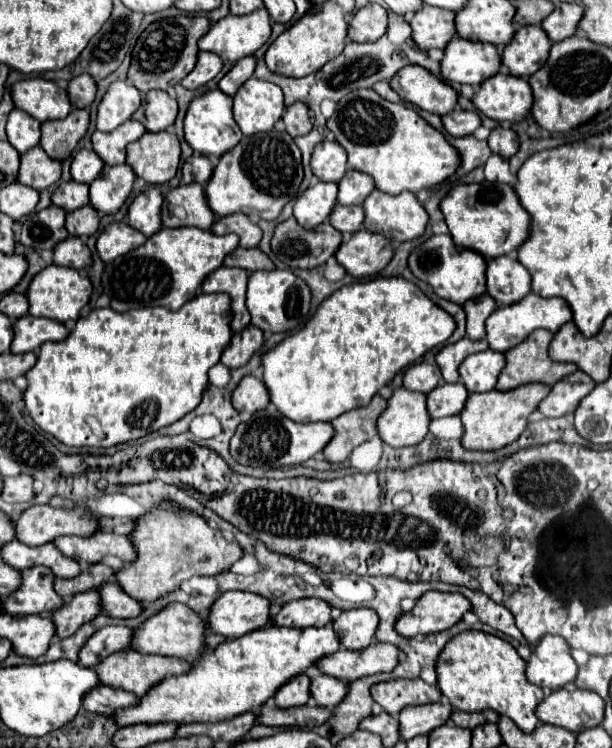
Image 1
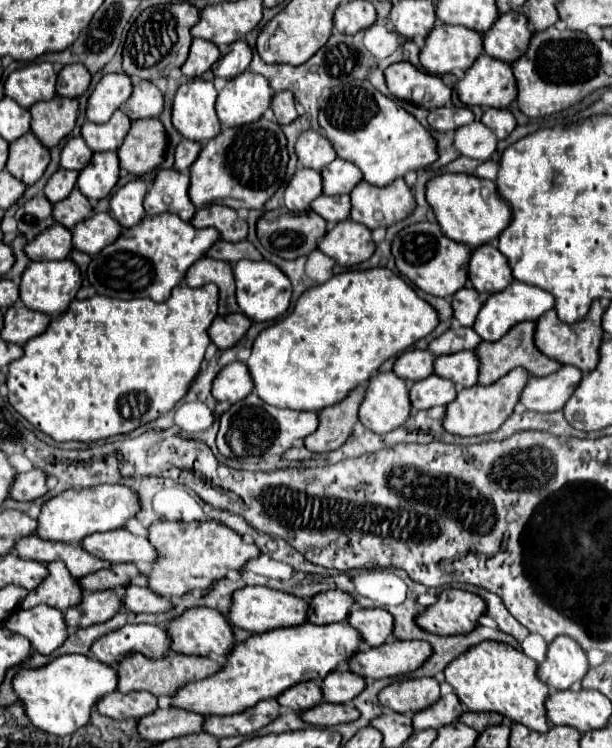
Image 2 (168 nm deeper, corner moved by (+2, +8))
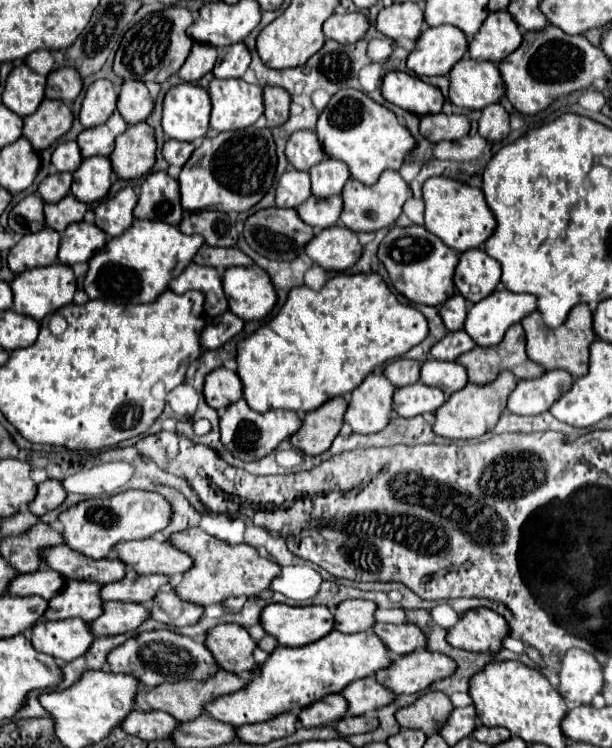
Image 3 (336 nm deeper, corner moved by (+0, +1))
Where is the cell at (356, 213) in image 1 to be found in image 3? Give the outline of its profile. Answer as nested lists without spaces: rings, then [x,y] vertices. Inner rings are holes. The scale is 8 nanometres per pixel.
[[[314,195],[308,197],[300,207],[296,207],[298,211],[298,217],[312,225],[314,229],[326,229],[326,227],[332,227],[338,217],[340,217],[340,207],[342,207],[342,199],[340,195],[332,195],[332,197],[326,197],[326,199],[316,199]]]

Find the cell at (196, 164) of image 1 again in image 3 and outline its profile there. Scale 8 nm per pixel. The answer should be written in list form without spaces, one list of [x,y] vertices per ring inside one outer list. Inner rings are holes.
[[[168,139],[162,147],[164,159],[176,167],[182,167],[192,155],[192,151],[194,151],[194,143],[184,143],[184,141],[174,141],[174,139]]]

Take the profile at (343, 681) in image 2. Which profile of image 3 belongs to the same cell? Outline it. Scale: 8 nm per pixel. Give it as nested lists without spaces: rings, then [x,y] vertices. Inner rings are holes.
[[[368,677],[352,683],[352,687],[348,687],[348,691],[342,691],[342,695],[348,699],[352,715],[372,713],[376,709],[394,703],[396,699],[396,695],[388,691],[384,685],[380,685],[376,677]]]

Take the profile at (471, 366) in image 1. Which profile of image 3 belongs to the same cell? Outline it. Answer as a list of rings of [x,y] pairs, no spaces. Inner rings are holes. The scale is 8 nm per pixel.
[[[428,359],[422,363],[420,381],[424,385],[442,389],[446,395],[452,395],[454,391],[462,389],[468,383],[468,375],[466,375],[464,367],[460,367],[458,363]]]

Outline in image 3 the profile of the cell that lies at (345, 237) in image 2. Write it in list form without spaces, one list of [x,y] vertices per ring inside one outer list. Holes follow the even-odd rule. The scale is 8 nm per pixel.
[[[334,225],[318,231],[308,241],[304,251],[326,271],[344,271],[360,259],[362,245],[358,243],[358,235],[354,231],[348,231],[342,225]]]

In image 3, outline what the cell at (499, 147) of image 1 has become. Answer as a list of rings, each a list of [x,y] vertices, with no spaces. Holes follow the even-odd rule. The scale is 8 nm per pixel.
[[[492,103],[482,109],[482,117],[478,121],[478,133],[488,141],[500,141],[510,133],[508,113],[500,103]]]

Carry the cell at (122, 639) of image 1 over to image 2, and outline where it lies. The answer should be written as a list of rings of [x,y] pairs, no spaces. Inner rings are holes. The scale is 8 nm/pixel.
[[[132,624],[106,632],[90,646],[90,654],[110,666],[116,666],[124,656],[142,652],[148,658],[170,654],[166,630],[152,624]]]

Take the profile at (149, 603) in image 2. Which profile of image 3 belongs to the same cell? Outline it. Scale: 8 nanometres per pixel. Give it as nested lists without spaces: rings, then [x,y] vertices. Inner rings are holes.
[[[172,591],[172,593],[156,595],[156,599],[150,603],[150,611],[152,611],[152,619],[160,623],[174,625],[174,627],[186,627],[186,625],[194,625],[200,621],[204,607],[184,601]]]

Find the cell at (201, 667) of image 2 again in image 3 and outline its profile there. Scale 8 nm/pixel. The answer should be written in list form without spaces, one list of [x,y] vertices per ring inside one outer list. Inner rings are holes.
[[[218,669],[218,673],[208,679],[206,683],[168,683],[168,685],[160,685],[152,691],[140,691],[140,695],[136,697],[136,707],[142,709],[142,711],[164,711],[168,715],[172,715],[174,719],[178,721],[194,721],[198,719],[202,713],[204,713],[204,707],[218,699],[220,695],[230,695],[230,693],[236,693],[240,689],[246,687],[246,681],[240,679],[238,675],[230,673],[230,671],[224,671],[224,669]]]

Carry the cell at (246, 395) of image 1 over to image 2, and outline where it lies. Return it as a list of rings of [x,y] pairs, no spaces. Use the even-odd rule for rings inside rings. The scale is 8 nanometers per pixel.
[[[234,362],[228,364],[228,368],[224,368],[218,374],[218,380],[214,380],[214,398],[218,402],[240,402],[246,396],[250,396],[254,390],[252,384],[252,376],[246,368],[244,362]]]

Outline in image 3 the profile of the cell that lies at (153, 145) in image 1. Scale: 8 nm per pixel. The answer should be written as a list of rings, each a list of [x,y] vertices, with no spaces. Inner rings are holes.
[[[148,123],[128,125],[128,129],[118,135],[110,161],[120,179],[130,181],[144,177],[156,161],[154,129]]]

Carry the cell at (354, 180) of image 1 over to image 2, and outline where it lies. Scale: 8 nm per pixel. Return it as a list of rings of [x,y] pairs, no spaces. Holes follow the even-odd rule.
[[[336,158],[330,166],[322,170],[322,178],[324,178],[324,194],[328,196],[350,194],[354,190],[354,184],[362,180],[362,172],[348,160]]]

